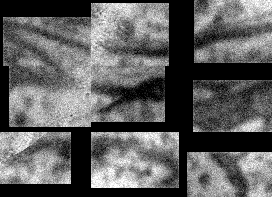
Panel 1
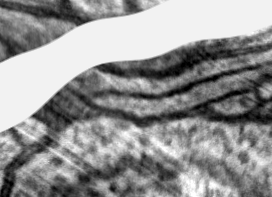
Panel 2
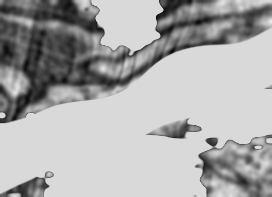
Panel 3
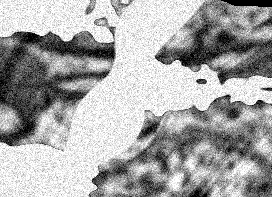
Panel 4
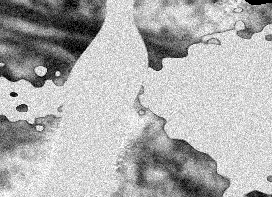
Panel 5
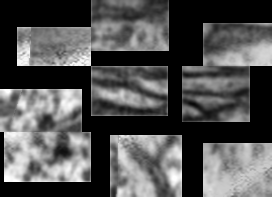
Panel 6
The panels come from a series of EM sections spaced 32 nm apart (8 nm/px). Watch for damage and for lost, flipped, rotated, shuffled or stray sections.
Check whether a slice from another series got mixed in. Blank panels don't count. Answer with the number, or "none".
none

